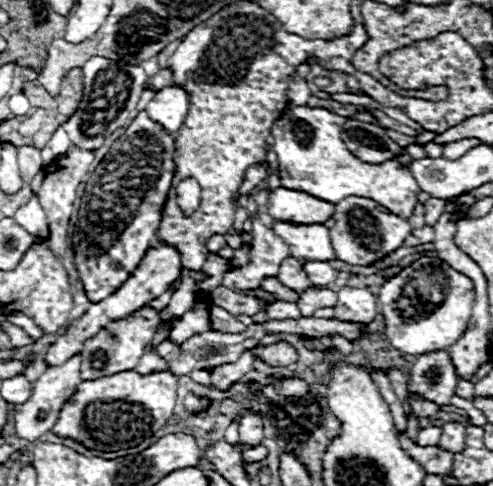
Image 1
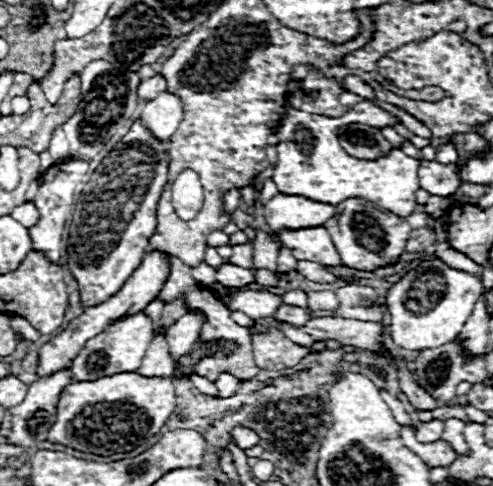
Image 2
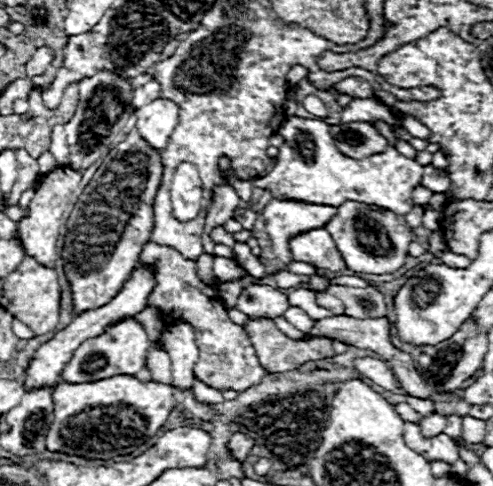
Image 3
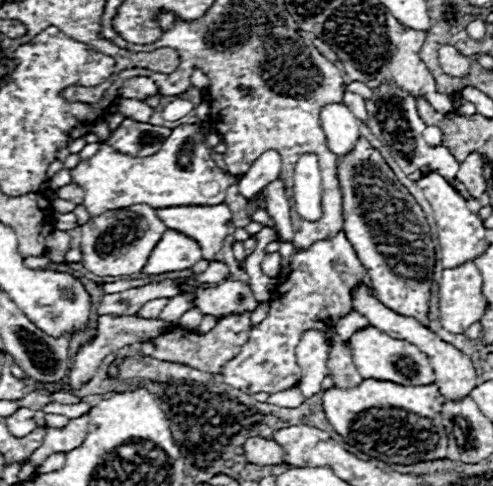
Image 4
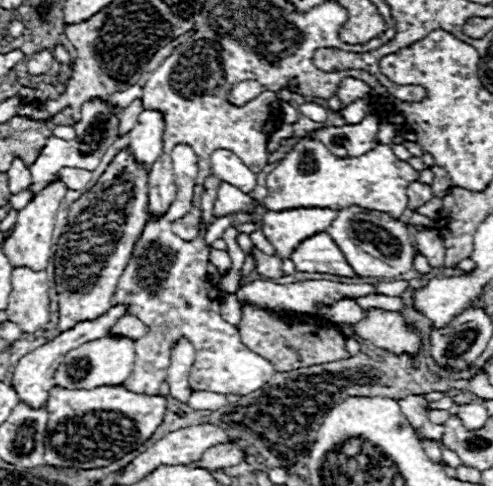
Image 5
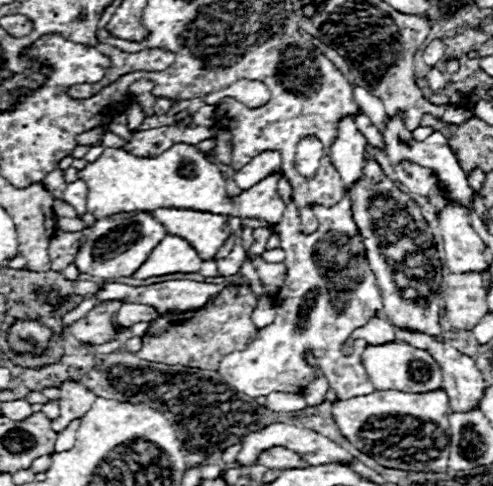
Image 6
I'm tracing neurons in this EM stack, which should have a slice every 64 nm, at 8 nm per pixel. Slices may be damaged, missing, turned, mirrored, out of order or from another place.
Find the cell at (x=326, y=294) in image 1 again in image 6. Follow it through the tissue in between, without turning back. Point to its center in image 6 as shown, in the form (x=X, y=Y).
(x=129, y=314)

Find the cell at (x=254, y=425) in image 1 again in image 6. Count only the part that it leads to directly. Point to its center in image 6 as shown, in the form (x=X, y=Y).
(x=279, y=458)

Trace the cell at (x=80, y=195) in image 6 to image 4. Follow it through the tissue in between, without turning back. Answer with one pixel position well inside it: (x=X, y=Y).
(x=72, y=194)

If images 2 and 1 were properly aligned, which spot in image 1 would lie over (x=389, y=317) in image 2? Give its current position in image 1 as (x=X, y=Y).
(x=389, y=317)

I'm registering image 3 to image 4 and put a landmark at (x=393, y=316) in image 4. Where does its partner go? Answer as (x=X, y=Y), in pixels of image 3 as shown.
(x=99, y=316)

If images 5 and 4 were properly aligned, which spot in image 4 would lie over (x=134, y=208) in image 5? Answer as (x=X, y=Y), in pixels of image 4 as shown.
(x=358, y=208)

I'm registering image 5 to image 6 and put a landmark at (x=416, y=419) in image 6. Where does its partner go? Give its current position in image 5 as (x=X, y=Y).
(x=76, y=419)

